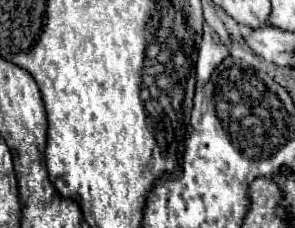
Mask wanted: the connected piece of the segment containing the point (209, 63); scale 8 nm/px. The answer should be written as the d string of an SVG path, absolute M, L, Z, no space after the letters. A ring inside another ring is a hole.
M205 32L201 48L199 48L199 58L197 58L197 84L203 86L211 78L219 62L223 62L223 58L227 56L229 56L227 46L217 42L211 32Z

